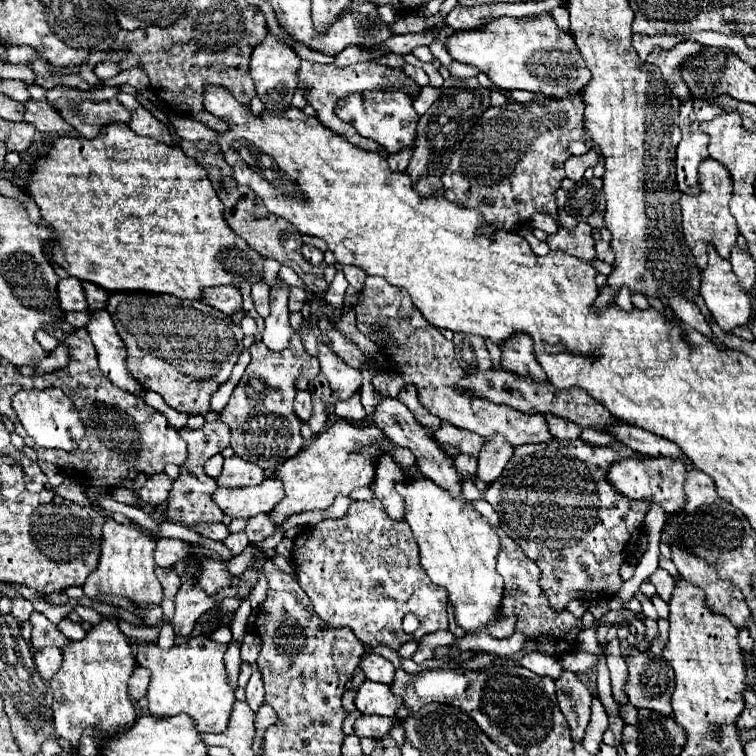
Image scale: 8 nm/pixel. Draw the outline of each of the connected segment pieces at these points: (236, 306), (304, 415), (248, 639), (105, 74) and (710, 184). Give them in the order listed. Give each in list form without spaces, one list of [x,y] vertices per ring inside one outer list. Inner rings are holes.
[[[225,285],[225,287],[207,287],[207,291],[203,291],[203,303],[207,303],[213,309],[223,311],[225,315],[231,315],[235,311],[239,311],[243,307],[241,301],[241,291],[237,287]]]
[[[299,391],[299,393],[295,395],[295,403],[293,403],[295,415],[299,415],[301,421],[307,421],[307,419],[311,417],[311,409],[313,409],[311,393],[309,393],[309,391]]]
[[[253,631],[247,633],[245,639],[243,639],[243,645],[241,645],[241,659],[243,659],[245,663],[253,665],[255,659],[257,659],[259,649],[261,649],[261,639],[259,639],[259,635],[255,635]]]
[[[103,59],[103,61],[99,61],[97,63],[97,67],[95,67],[95,75],[97,75],[97,79],[109,79],[109,77],[115,77],[117,73],[119,73],[119,63],[121,63],[123,59]]]
[[[707,159],[699,165],[699,195],[683,195],[681,197],[681,213],[683,213],[683,235],[685,243],[691,249],[697,267],[703,271],[707,265],[707,245],[713,243],[717,253],[723,259],[729,259],[731,249],[737,243],[737,223],[729,213],[729,199],[733,195],[733,183],[729,171],[715,159]]]

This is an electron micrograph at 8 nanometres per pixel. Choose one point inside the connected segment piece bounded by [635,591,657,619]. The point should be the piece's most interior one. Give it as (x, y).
(649, 611)

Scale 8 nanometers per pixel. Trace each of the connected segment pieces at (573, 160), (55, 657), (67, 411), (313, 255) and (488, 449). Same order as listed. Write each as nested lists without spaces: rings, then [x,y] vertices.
[[[589,149],[589,151],[587,151],[585,155],[581,155],[581,157],[569,157],[569,159],[565,161],[567,179],[573,179],[573,181],[583,179],[585,169],[593,167],[597,161],[599,161],[599,155],[597,155],[595,149]]]
[[[45,647],[45,649],[33,651],[33,659],[35,659],[35,667],[37,667],[39,675],[43,675],[43,679],[49,681],[53,677],[53,673],[59,669],[63,655],[61,655],[59,647]]]
[[[31,389],[19,391],[13,395],[13,409],[23,423],[27,435],[39,445],[49,449],[65,449],[75,451],[79,441],[85,437],[85,425],[79,419],[79,411],[73,401],[61,389]]]
[[[303,245],[301,247],[301,253],[304,259],[312,265],[319,266],[323,262],[324,254],[313,245]]]
[[[495,435],[495,439],[485,439],[485,445],[479,451],[479,467],[477,477],[483,479],[487,485],[493,483],[505,469],[513,455],[513,447],[501,439],[501,435]]]

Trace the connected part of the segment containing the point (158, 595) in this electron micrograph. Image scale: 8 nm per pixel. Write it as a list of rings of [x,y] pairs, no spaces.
[[[107,519],[101,535],[99,567],[87,577],[87,583],[83,585],[85,595],[93,599],[97,595],[123,595],[135,601],[139,609],[151,603],[161,603],[163,591],[155,575],[153,553],[155,553],[155,537],[147,529],[143,529],[137,523],[121,525],[113,519]]]

